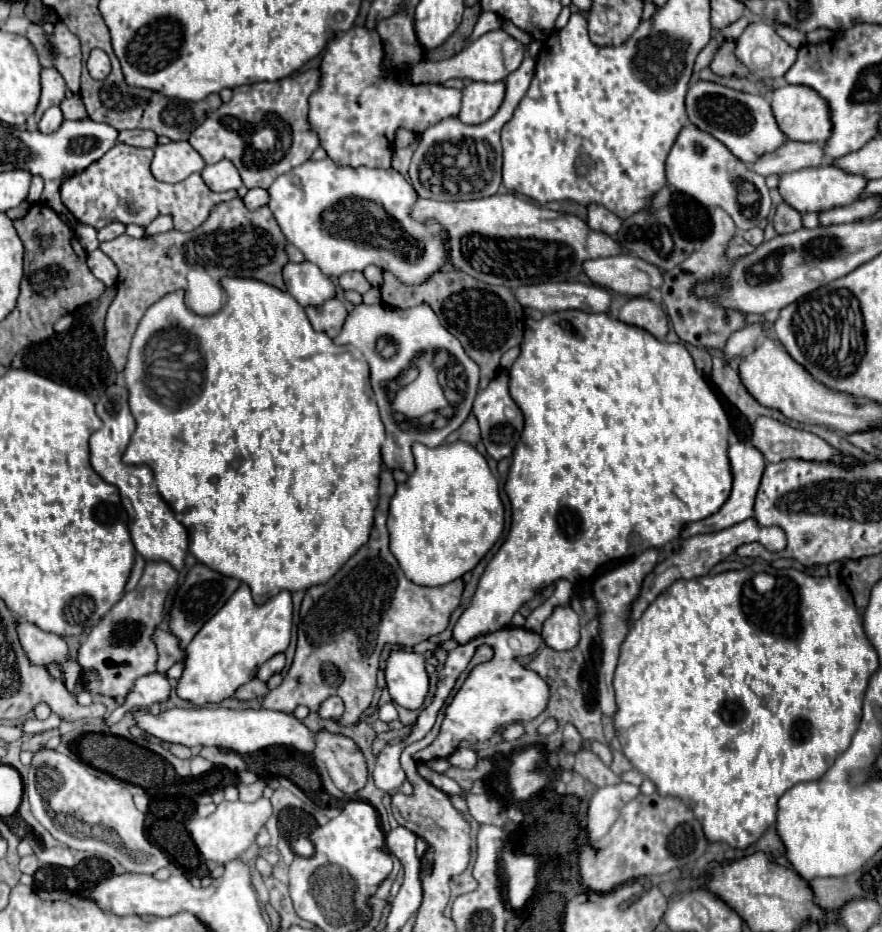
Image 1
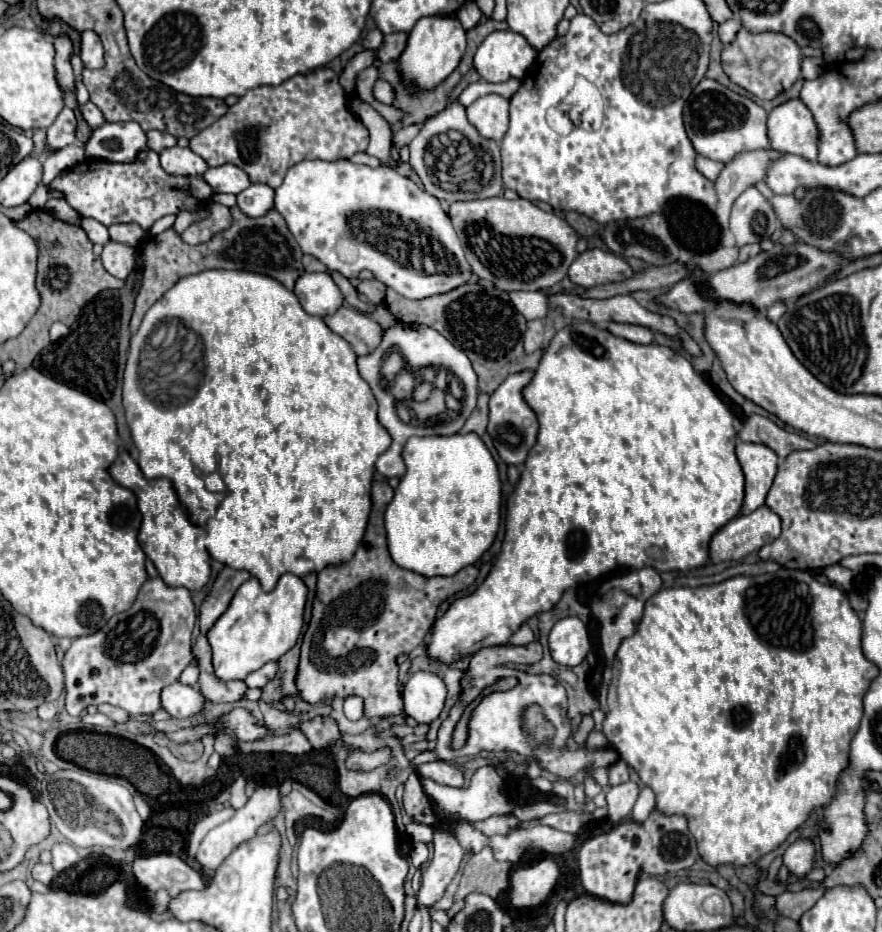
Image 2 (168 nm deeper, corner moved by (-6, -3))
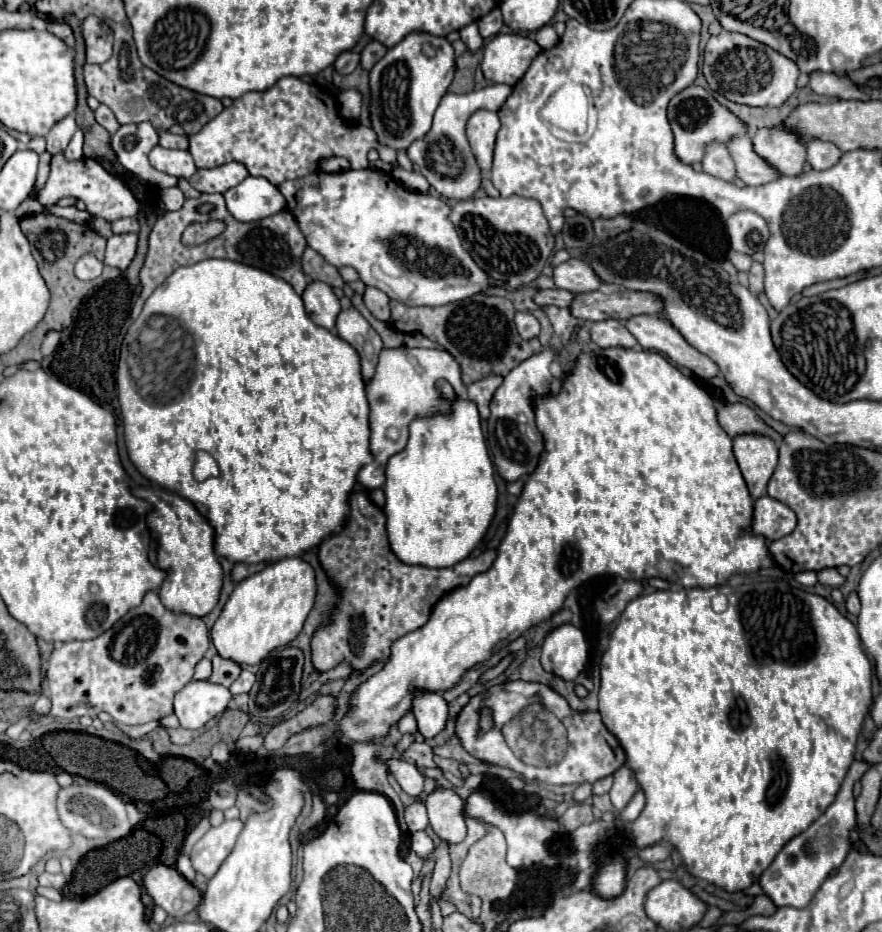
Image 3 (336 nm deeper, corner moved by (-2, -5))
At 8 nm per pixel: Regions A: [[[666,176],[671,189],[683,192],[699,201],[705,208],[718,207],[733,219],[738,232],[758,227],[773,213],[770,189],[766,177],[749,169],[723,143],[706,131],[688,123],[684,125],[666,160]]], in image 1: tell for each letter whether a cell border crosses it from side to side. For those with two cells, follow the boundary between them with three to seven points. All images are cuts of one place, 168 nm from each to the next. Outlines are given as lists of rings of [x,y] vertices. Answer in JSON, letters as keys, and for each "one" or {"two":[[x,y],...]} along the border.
{"A":"one"}

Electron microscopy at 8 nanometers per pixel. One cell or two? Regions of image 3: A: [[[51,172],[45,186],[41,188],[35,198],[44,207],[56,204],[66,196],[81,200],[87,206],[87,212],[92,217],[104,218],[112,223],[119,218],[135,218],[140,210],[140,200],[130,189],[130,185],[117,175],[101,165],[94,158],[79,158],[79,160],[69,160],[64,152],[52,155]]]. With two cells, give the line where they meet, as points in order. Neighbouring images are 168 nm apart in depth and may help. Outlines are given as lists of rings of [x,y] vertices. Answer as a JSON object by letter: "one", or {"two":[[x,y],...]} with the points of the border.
{"A":"one"}

